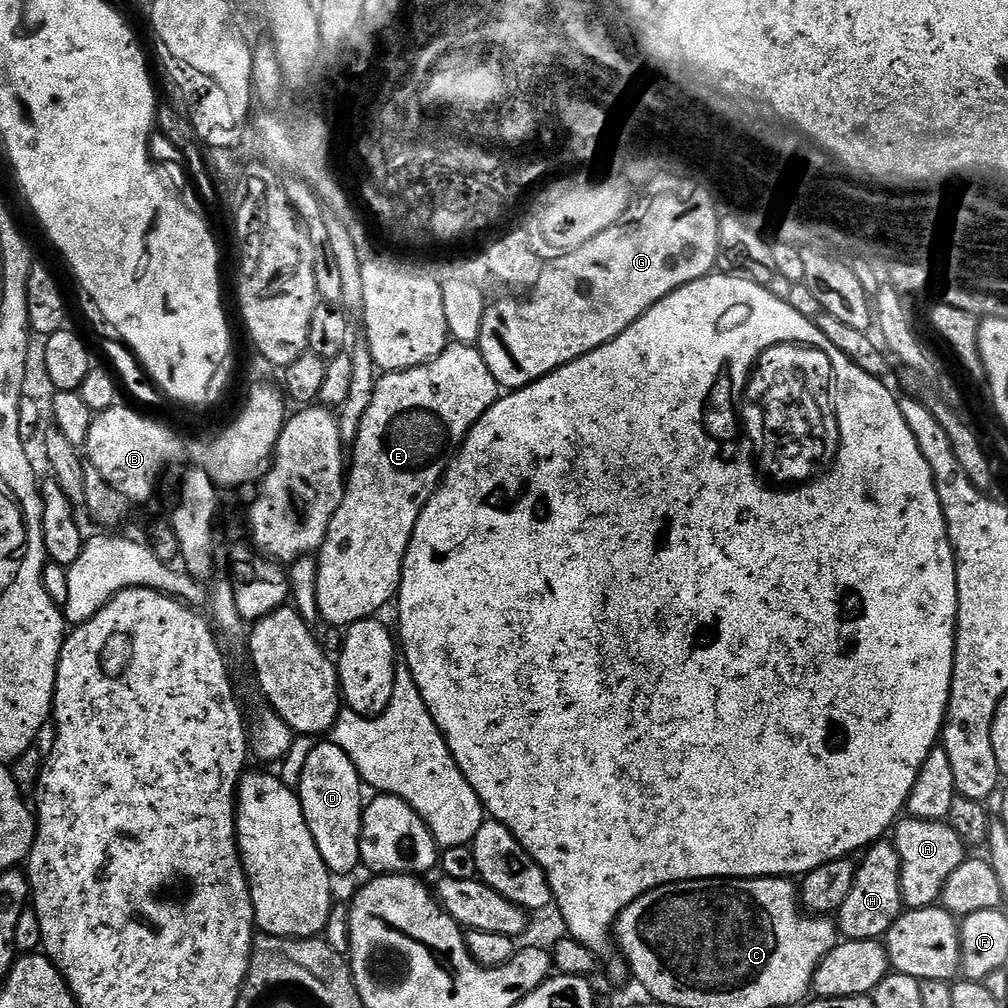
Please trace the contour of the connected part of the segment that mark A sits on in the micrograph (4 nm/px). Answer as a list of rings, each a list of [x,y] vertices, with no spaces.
[[[901,818],[894,825],[894,843],[900,859],[900,885],[905,909],[930,908],[939,901],[946,878],[962,866],[966,845],[951,824],[943,820]]]

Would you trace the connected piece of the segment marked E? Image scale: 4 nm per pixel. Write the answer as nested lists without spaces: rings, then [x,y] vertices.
[[[455,342],[449,343],[448,347],[442,350],[442,354],[438,354],[433,360],[422,366],[414,366],[405,372],[385,372],[377,379],[370,406],[367,407],[366,414],[362,416],[362,422],[358,426],[358,434],[350,448],[350,467],[346,472],[344,497],[326,530],[326,536],[316,562],[318,570],[317,606],[320,611],[320,620],[323,623],[333,624],[334,627],[340,628],[339,630],[347,629],[349,624],[380,614],[380,611],[387,606],[388,599],[391,596],[393,599],[397,595],[404,555],[408,549],[410,538],[414,534],[414,526],[418,522],[426,502],[436,493],[436,487],[443,480],[444,473],[448,471],[448,465],[452,463],[453,456],[460,450],[460,445],[468,437],[468,431],[472,429],[472,425],[478,422],[478,418],[482,418],[482,414],[486,414],[486,410],[490,410],[490,406],[496,404],[501,395],[500,383],[494,378],[494,374],[490,374],[490,366],[486,366],[479,347]]]

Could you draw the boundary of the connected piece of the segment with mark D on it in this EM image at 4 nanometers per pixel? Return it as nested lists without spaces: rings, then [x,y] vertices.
[[[331,742],[317,743],[310,750],[300,775],[298,795],[310,826],[310,834],[314,834],[318,854],[322,854],[322,862],[326,862],[329,872],[337,877],[361,867],[360,831],[366,803],[363,791],[365,789],[354,762],[350,762],[350,758],[338,745]]]

